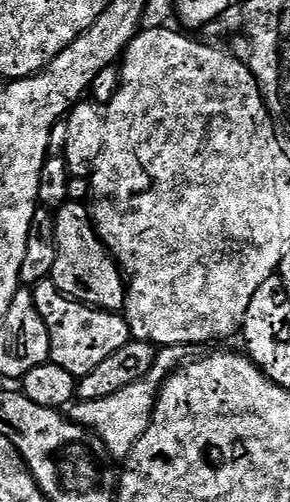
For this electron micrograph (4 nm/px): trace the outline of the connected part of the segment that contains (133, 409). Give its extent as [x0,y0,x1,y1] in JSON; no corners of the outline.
[75,345,193,455]

